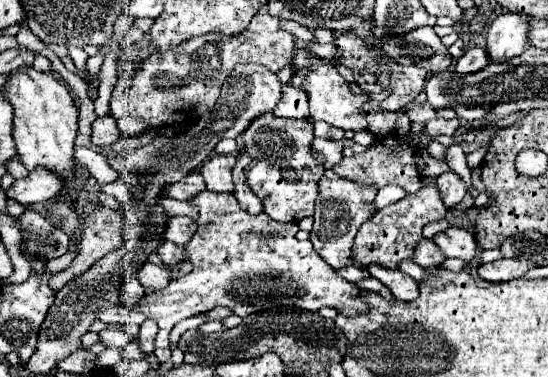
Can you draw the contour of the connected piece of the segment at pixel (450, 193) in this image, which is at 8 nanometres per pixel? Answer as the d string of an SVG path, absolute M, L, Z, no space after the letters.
M448 171L448 173L442 173L438 179L436 179L438 187L440 187L440 193L442 193L442 199L444 199L444 205L446 209L452 209L456 203L460 203L464 199L464 195L468 193L468 187L466 183L462 181L462 177L456 173L456 171Z

